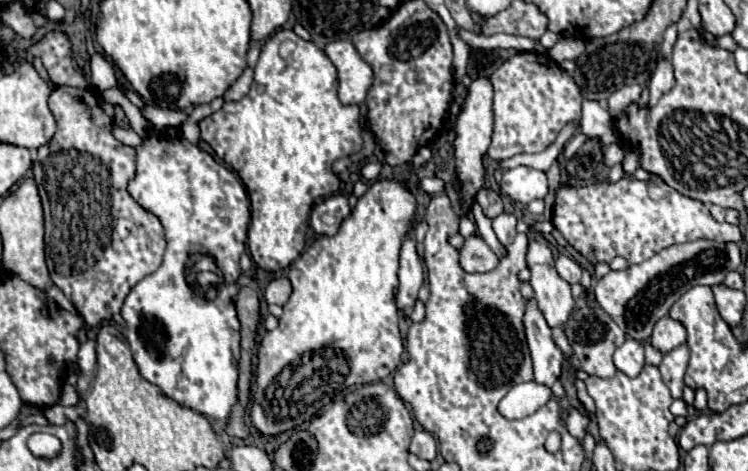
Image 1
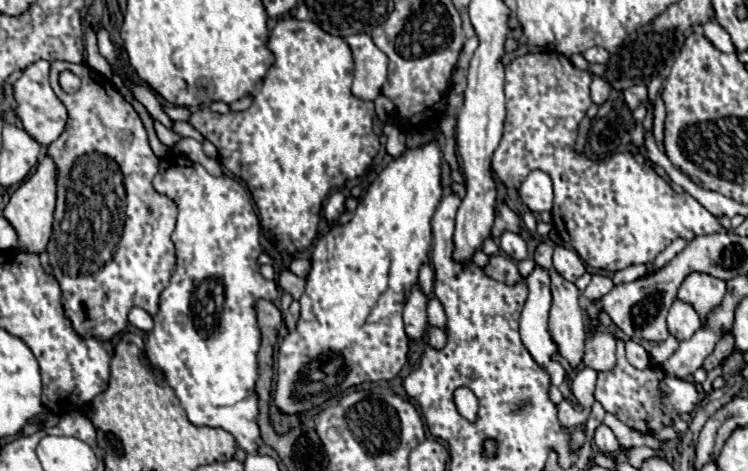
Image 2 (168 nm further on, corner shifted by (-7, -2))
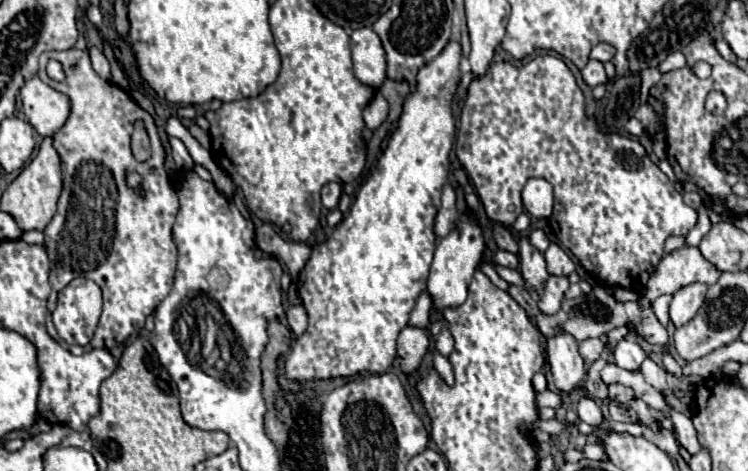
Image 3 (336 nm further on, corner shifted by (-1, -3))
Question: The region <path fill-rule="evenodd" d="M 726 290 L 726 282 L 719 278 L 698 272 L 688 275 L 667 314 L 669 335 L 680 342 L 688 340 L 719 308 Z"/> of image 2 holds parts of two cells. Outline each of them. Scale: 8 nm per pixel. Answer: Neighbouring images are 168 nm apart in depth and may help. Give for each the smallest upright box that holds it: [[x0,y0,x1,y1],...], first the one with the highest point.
[[677,272,727,325],[667,299,702,342]]

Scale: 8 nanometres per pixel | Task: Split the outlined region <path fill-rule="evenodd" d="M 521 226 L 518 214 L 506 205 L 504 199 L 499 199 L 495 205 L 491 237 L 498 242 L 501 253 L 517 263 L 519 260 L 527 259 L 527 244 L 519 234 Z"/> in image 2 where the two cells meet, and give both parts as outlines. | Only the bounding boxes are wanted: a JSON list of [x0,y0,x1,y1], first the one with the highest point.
[[491,199,521,242],[498,231,527,263]]

